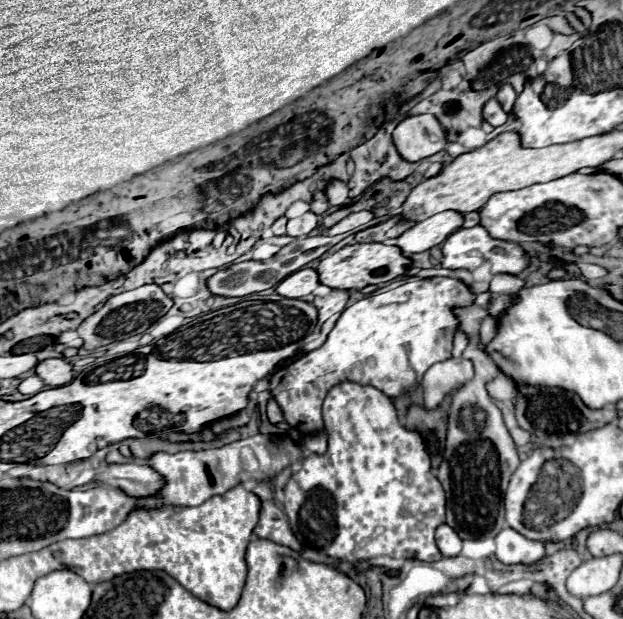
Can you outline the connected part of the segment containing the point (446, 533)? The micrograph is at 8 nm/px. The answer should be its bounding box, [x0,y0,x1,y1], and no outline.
[436,523,462,557]

